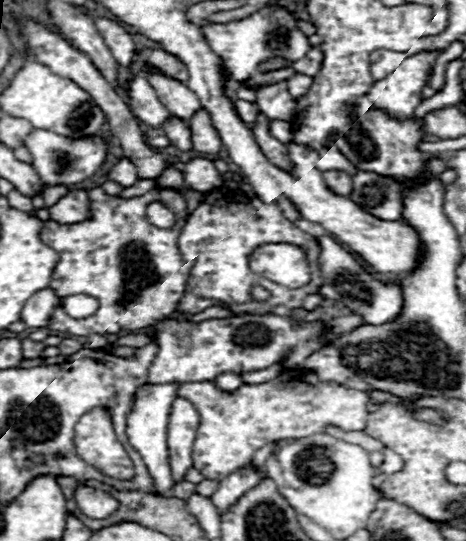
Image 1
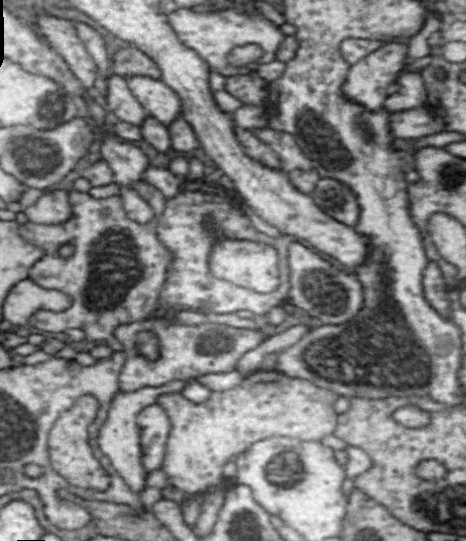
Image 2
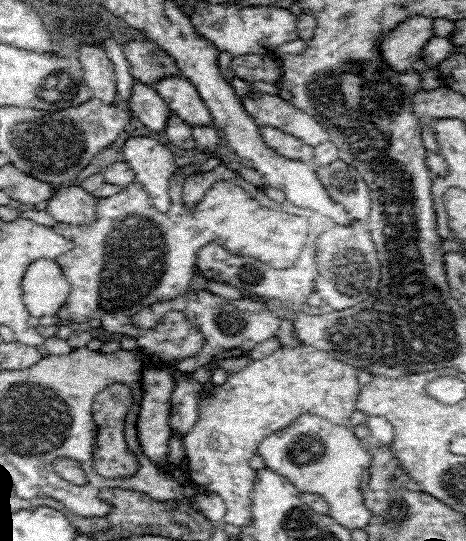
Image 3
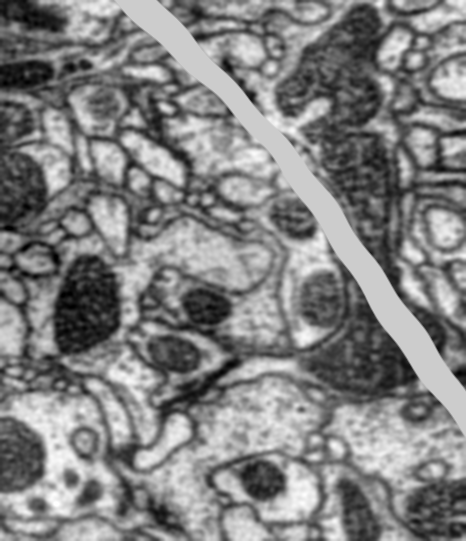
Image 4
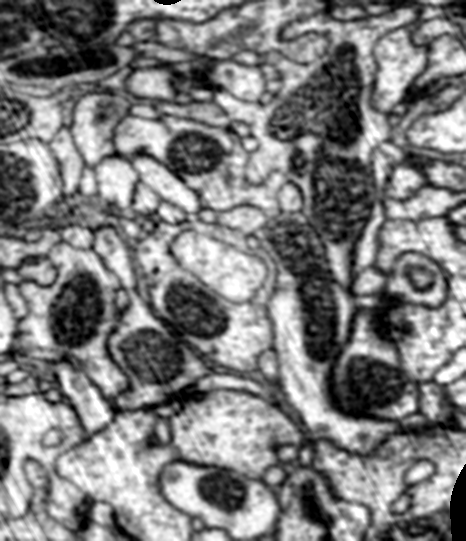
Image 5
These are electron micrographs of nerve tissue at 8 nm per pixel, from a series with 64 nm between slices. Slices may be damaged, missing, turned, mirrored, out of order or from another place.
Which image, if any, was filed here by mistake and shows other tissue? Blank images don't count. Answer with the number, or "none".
none

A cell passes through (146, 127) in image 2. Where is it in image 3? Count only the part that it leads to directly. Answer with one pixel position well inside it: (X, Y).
(180, 134)

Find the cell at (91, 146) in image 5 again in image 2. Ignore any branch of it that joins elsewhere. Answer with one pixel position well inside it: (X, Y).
(130, 62)

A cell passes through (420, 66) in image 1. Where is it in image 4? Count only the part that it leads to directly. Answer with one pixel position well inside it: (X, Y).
(389, 55)

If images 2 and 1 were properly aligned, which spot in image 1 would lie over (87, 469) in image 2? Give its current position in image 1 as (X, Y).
(116, 459)

